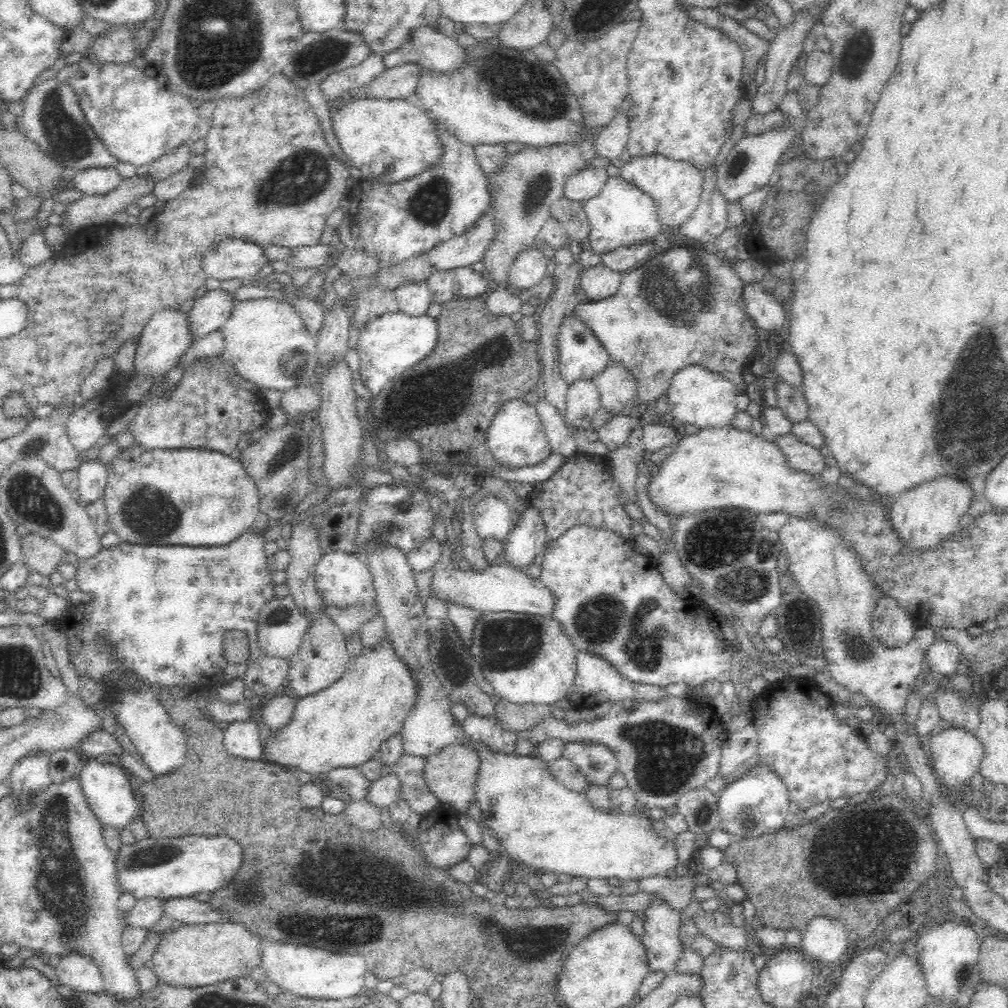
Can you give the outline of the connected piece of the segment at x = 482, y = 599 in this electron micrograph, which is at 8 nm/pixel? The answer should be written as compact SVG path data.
M449 539L443 543L440 550L440 560L437 562L433 580L433 594L447 602L468 606L478 611L490 610L491 612L517 612L541 617L550 617L557 607L557 595L539 578L531 578L522 570L499 561L489 565L483 571L470 569L461 571L452 565L452 546Z

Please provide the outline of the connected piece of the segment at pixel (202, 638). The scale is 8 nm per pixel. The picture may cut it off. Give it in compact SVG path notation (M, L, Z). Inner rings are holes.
M251 531L249 533L242 533L238 538L232 540L228 544L222 546L178 546L178 545L158 545L158 544L132 544L127 541L121 542L115 547L107 549L102 548L101 551L89 558L88 560L78 559L76 561L78 565L77 573L75 577L78 579L79 588L78 590L83 591L92 597L92 600L85 600L84 603L68 607L60 616L56 624L56 628L63 631L68 635L69 640L69 654L71 661L74 663L75 669L78 673L88 673L92 675L94 679L100 680L107 674L109 669L109 654L110 646L119 646L119 652L122 657L126 660L126 663L130 665L130 669L136 674L140 674L140 677L148 679L150 683L154 685L160 685L162 687L174 686L174 685L190 685L195 684L196 686L205 686L209 688L218 682L222 684L227 683L228 680L236 678L245 679L245 671L252 662L255 662L260 656L261 651L257 645L256 638L256 614L258 610L268 602L268 600L274 599L274 586L275 583L272 580L273 572L268 569L267 556L264 554L264 536L263 533L257 531ZM227 630L242 630L246 632L248 636L248 642L250 646L250 656L247 661L240 662L240 664L232 664L228 662L223 656L222 646L222 635ZM100 631L108 632L108 642L106 642L106 648L96 651L94 650L94 638Z

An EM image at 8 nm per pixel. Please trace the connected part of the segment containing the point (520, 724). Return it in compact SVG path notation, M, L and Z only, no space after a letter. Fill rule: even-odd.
M500 698L495 704L497 720L504 729L526 731L544 716L550 715L550 706L533 703L515 704L506 698Z

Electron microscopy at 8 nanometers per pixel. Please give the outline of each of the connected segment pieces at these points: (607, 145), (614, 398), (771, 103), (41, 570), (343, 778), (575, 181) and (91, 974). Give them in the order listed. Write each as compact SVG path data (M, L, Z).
M622 110L600 132L599 139L596 141L599 156L619 160L619 157L625 152L630 138L630 121L629 114Z
M611 360L593 379L601 394L601 406L617 414L629 403L636 403L637 378L627 365Z
M823 4L805 5L804 8L794 9L792 22L788 22L786 26L778 29L776 37L771 42L767 52L767 60L765 62L765 82L758 87L756 96L751 99L753 102L753 110L756 112L774 111L776 104L780 101L783 94L787 93L786 82L790 74L790 70L795 64L800 64L800 54L804 50L804 44L808 40L808 36L822 28L823 16L825 15L826 6Z
M29 533L23 538L23 551L33 572L38 572L45 579L56 571L56 566L62 563L65 550L50 539Z
M338 766L325 773L327 782L340 785L353 800L361 800L370 794L371 781L368 780L359 766Z
M587 166L579 172L573 173L568 178L565 186L565 197L568 199L584 202L600 193L600 190L609 180L606 168Z
M70 949L60 954L60 963L55 968L57 982L67 984L78 992L100 992L104 977L99 964L80 950Z

